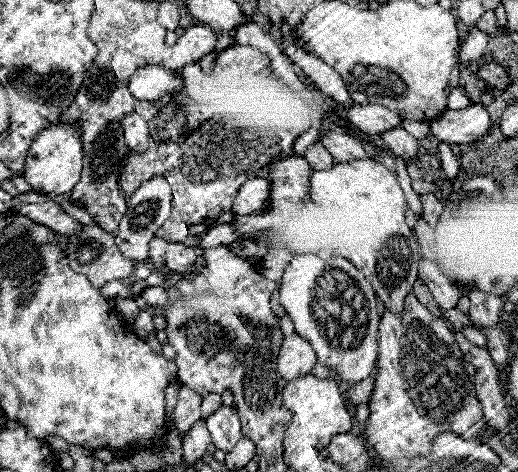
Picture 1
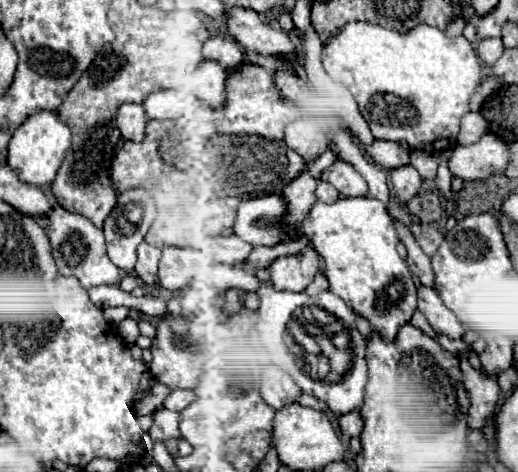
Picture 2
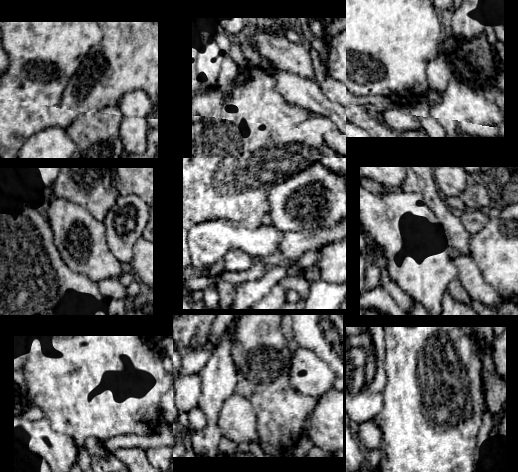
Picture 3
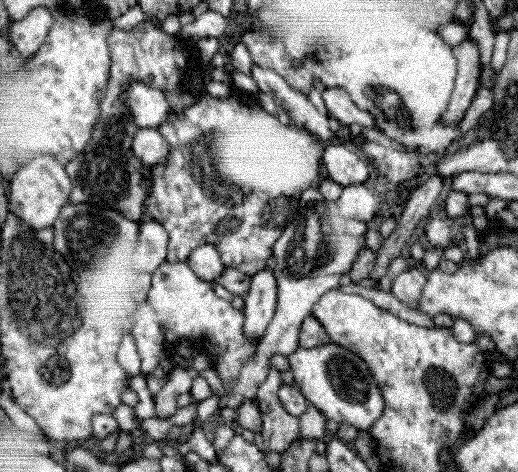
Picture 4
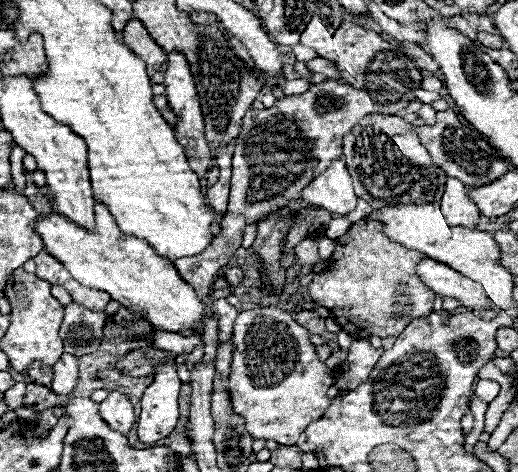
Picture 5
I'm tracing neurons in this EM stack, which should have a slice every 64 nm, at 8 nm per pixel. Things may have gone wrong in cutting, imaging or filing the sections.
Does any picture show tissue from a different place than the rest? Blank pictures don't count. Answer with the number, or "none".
5

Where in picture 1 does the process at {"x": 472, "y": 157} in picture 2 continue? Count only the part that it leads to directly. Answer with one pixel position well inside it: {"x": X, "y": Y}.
{"x": 458, "y": 126}

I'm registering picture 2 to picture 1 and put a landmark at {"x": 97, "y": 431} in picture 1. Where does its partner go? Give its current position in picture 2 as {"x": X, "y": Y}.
{"x": 90, "y": 449}

